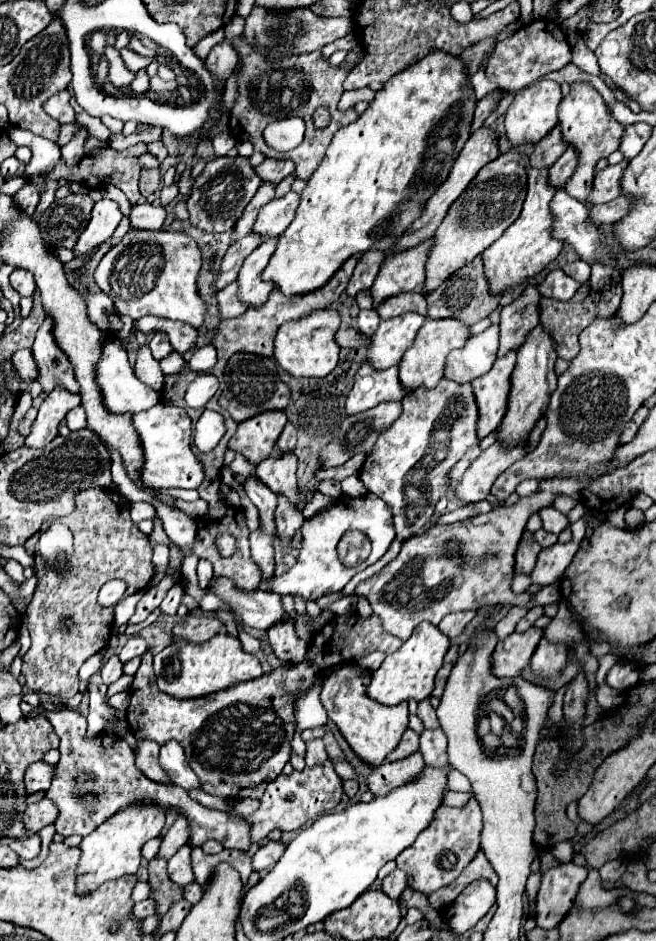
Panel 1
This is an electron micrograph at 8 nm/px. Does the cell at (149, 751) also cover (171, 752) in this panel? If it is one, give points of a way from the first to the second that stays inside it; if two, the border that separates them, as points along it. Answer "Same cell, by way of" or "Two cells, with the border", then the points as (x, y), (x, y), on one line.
Two cells, with the border (160, 746), (159, 760), (161, 766), (163, 767), (163, 770), (165, 770), (165, 772), (168, 774), (168, 777), (174, 782), (174, 785)

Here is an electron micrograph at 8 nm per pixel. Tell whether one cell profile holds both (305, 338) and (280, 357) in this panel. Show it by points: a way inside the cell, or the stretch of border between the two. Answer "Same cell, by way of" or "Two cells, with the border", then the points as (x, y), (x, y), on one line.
Same cell, by way of (293, 347)

